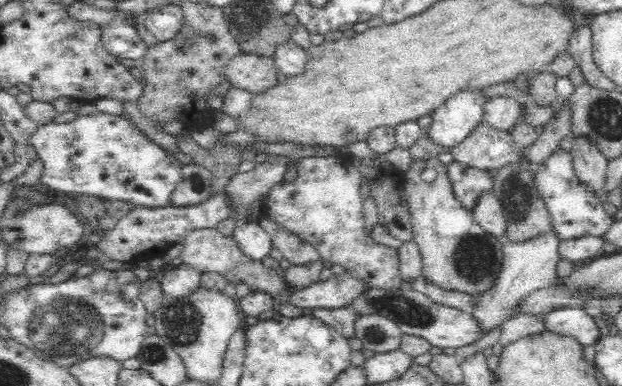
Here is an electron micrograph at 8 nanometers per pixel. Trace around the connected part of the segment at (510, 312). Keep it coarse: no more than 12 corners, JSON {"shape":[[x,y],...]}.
{"shape":[[553,229],[503,241],[493,287],[469,309],[485,334],[558,277]]}

